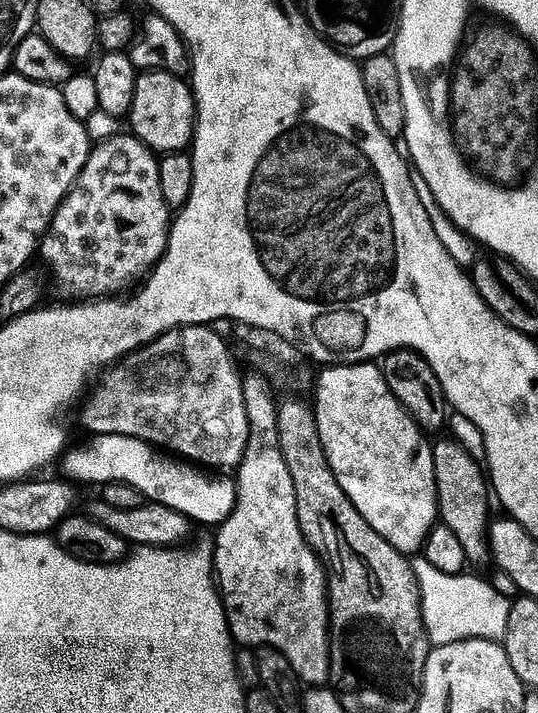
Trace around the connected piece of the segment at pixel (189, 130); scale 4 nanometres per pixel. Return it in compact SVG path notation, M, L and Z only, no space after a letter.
M141 71L137 75L132 109L126 117L131 135L137 136L157 154L183 153L191 149L196 134L196 95L185 77L161 71Z

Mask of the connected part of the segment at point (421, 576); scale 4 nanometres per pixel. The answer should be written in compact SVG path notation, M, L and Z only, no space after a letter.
M422 554L415 555L410 563L415 572L416 581L419 582L424 625L433 647L453 645L454 642L468 640L488 640L496 643L503 641L513 605L511 599L508 600L498 589L482 578L468 576L469 574L458 576L443 574L440 570L436 570Z

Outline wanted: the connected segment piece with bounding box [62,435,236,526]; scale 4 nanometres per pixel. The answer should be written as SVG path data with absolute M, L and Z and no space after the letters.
M93 435L91 439L89 444L84 444L81 448L69 447L62 457L63 475L77 485L125 484L126 487L141 492L145 501L183 512L196 526L224 524L236 508L235 479L211 480L207 471L183 459L173 458L138 438Z

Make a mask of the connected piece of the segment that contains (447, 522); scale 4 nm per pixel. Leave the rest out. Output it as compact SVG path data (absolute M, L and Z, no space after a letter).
M455 438L435 441L432 449L434 454L434 474L438 486L438 506L443 527L454 530L458 542L462 542L462 550L466 550L469 561L473 565L489 563L488 547L488 496L490 500L490 481L486 468L477 457L471 456L463 444Z

